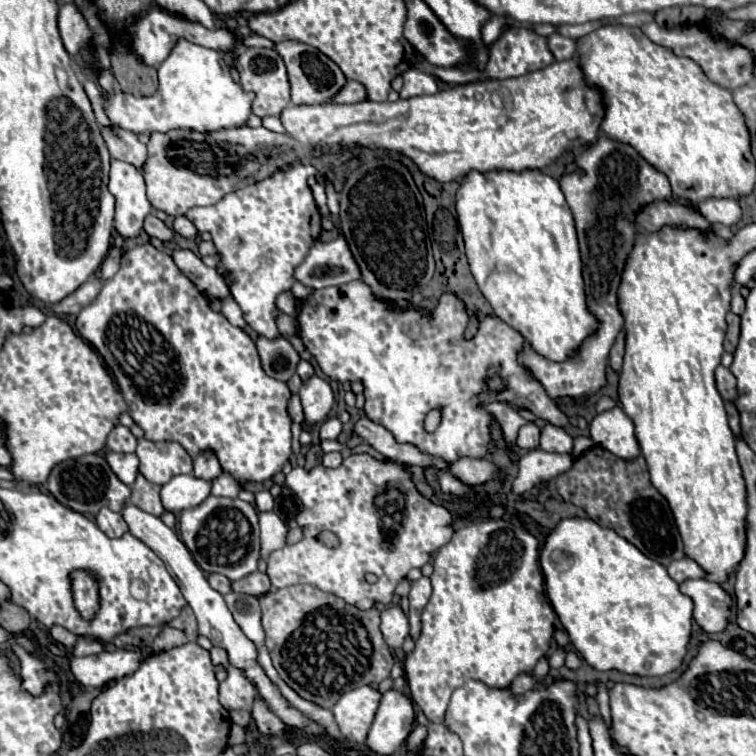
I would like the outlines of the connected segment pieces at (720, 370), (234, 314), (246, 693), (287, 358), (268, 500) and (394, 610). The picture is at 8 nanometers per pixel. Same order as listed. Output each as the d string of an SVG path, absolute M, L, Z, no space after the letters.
M724 365L716 367L716 387L724 399L732 401L736 397L736 377Z
M234 299L222 301L222 315L224 315L232 325L236 325L236 327L240 327L240 329L246 327L246 321L244 321L244 317L242 317L242 311L240 311L240 307L238 307L238 303L236 303Z
M228 665L228 677L220 683L220 703L228 711L242 711L254 705L256 689L242 671Z
M258 337L256 347L262 359L262 367L270 377L286 383L296 373L296 363L300 357L284 337L278 339Z
M260 491L256 493L256 509L258 511L270 511L274 507L274 499L268 491Z
M388 607L382 611L382 625L380 625L380 631L384 635L384 641L388 643L390 649L396 649L396 647L402 647L404 639L408 637L410 633L410 627L408 627L408 617L406 613L402 611L402 607Z

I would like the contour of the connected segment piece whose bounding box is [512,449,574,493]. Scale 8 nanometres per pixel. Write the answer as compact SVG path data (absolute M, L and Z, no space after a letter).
M532 449L524 455L518 463L518 475L514 479L514 493L524 493L532 489L540 479L556 479L558 475L566 473L574 463L572 455L560 453L546 453L544 449Z

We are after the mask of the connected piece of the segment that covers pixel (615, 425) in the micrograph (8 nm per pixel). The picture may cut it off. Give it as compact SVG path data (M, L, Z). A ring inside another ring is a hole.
M620 407L598 413L590 423L590 437L596 445L602 445L624 461L632 461L640 455L634 423Z

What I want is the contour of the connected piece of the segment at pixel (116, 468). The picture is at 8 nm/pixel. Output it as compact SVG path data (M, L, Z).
M108 451L106 453L106 461L108 461L108 465L112 467L112 471L118 475L118 479L122 483L134 485L136 475L140 473L138 471L140 461L138 461L136 453L114 453L114 451Z

